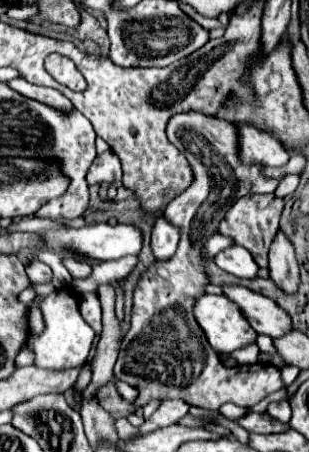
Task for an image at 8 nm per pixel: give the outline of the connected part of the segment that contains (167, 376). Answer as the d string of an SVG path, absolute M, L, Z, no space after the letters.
M197 111L179 113L179 115L171 117L167 123L167 137L191 163L191 167L195 171L195 183L181 197L173 199L171 205L167 205L167 209L163 213L167 217L167 221L171 221L173 225L179 227L181 243L179 243L177 253L169 261L153 263L143 273L143 277L135 289L135 297L133 297L131 327L129 327L127 335L123 337L121 353L115 363L113 375L119 381L125 381L125 383L139 389L139 397L135 401L137 407L149 403L151 399L163 399L163 401L165 399L183 399L189 405L203 407L203 409L219 409L223 403L235 403L239 407L251 409L261 399L265 399L269 393L275 393L283 387L279 369L275 365L267 365L267 363L243 365L241 369L239 367L231 367L231 369L223 367L215 349L211 349L203 329L199 329L199 323L195 321L193 307L195 307L195 301L205 295L205 287L211 283L209 273L205 269L209 259L203 257L203 247L209 237L219 233L219 221L223 221L227 209L231 209L231 205L235 201L239 201L241 197L245 197L249 193L273 193L277 189L277 185L281 183L281 179L267 177L263 173L265 165L243 165L243 161L239 161L239 149L237 149L239 147L239 129L229 121L215 119L215 117L197 113Z

